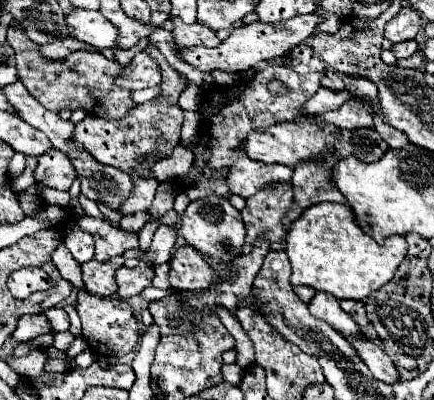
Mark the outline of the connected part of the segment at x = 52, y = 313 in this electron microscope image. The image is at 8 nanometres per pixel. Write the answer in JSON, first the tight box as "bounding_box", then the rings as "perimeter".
{"bounding_box":[44,307,70,333],"perimeter":[[[52,307],[48,309],[48,313],[44,313],[54,329],[54,333],[58,331],[66,331],[70,327],[70,319],[68,319],[68,313],[62,309],[62,307]]]}

